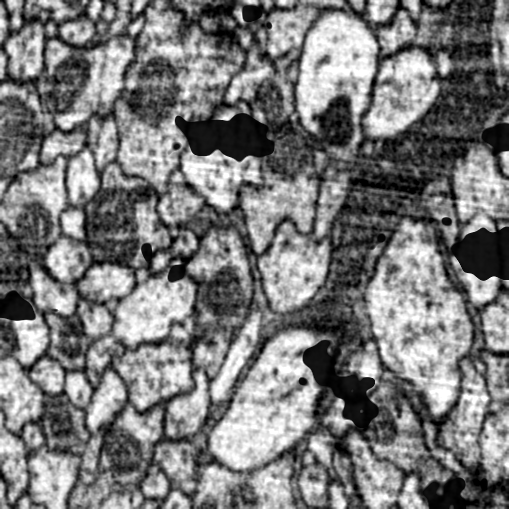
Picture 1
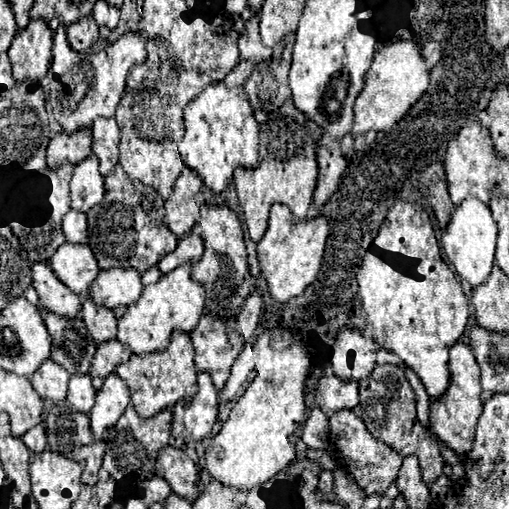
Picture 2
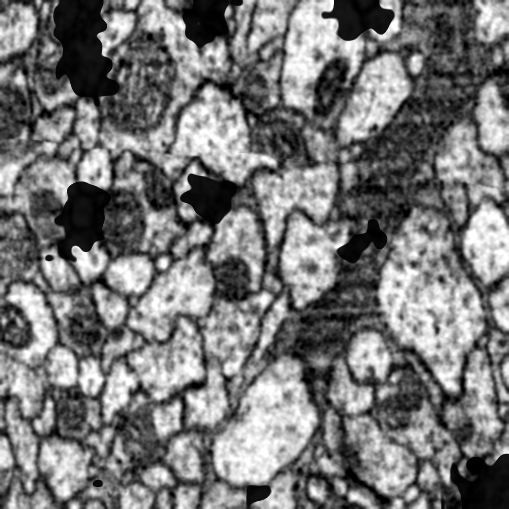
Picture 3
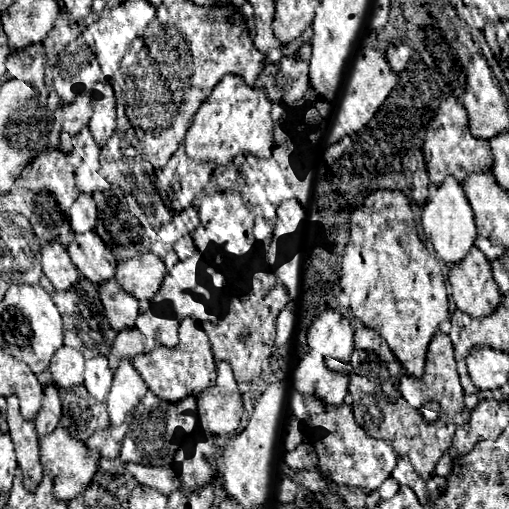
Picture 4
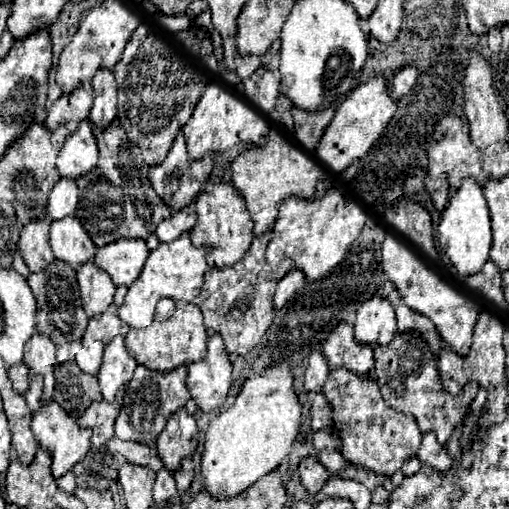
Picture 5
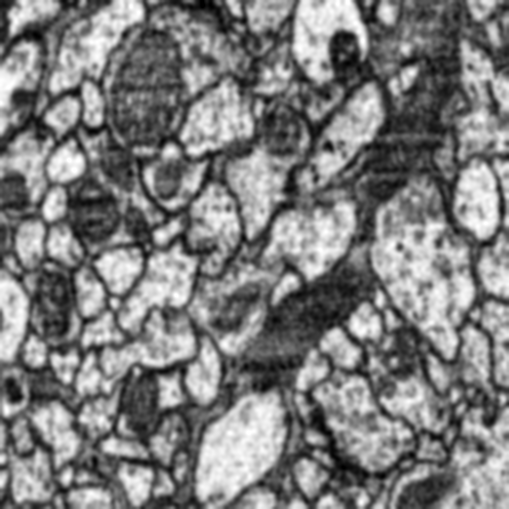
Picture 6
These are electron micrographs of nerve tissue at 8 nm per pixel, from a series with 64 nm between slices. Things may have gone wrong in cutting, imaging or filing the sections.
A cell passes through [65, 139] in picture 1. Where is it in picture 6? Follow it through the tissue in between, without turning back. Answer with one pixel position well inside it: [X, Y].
[62, 118]

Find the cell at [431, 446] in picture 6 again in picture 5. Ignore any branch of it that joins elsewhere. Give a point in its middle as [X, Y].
[431, 454]

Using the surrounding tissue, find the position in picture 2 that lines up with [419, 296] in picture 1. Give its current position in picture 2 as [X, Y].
[414, 286]

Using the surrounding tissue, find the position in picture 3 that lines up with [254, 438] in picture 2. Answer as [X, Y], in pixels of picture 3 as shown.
[263, 430]

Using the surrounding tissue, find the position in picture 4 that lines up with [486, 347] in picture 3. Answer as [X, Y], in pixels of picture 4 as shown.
[450, 336]

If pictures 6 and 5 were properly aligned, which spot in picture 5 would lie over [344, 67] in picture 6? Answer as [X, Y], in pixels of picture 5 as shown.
[337, 74]

